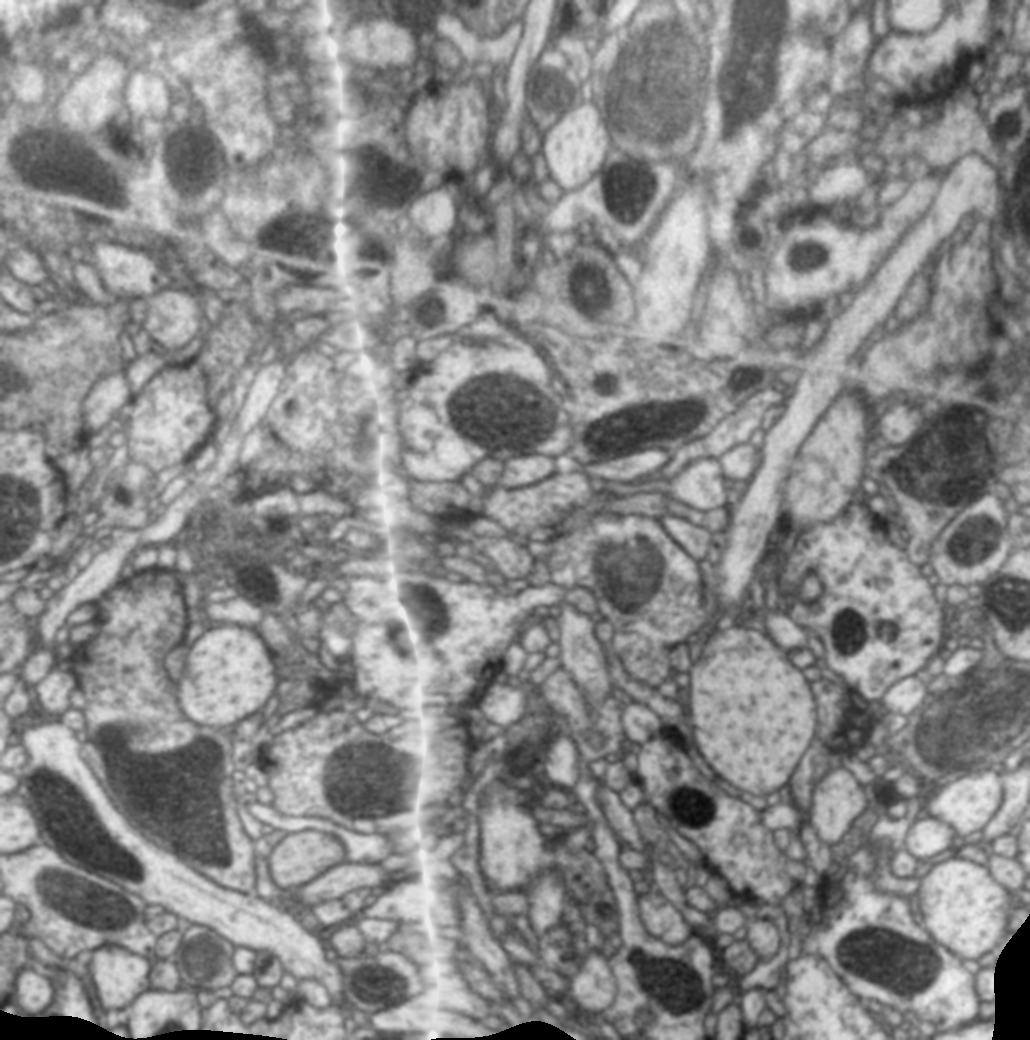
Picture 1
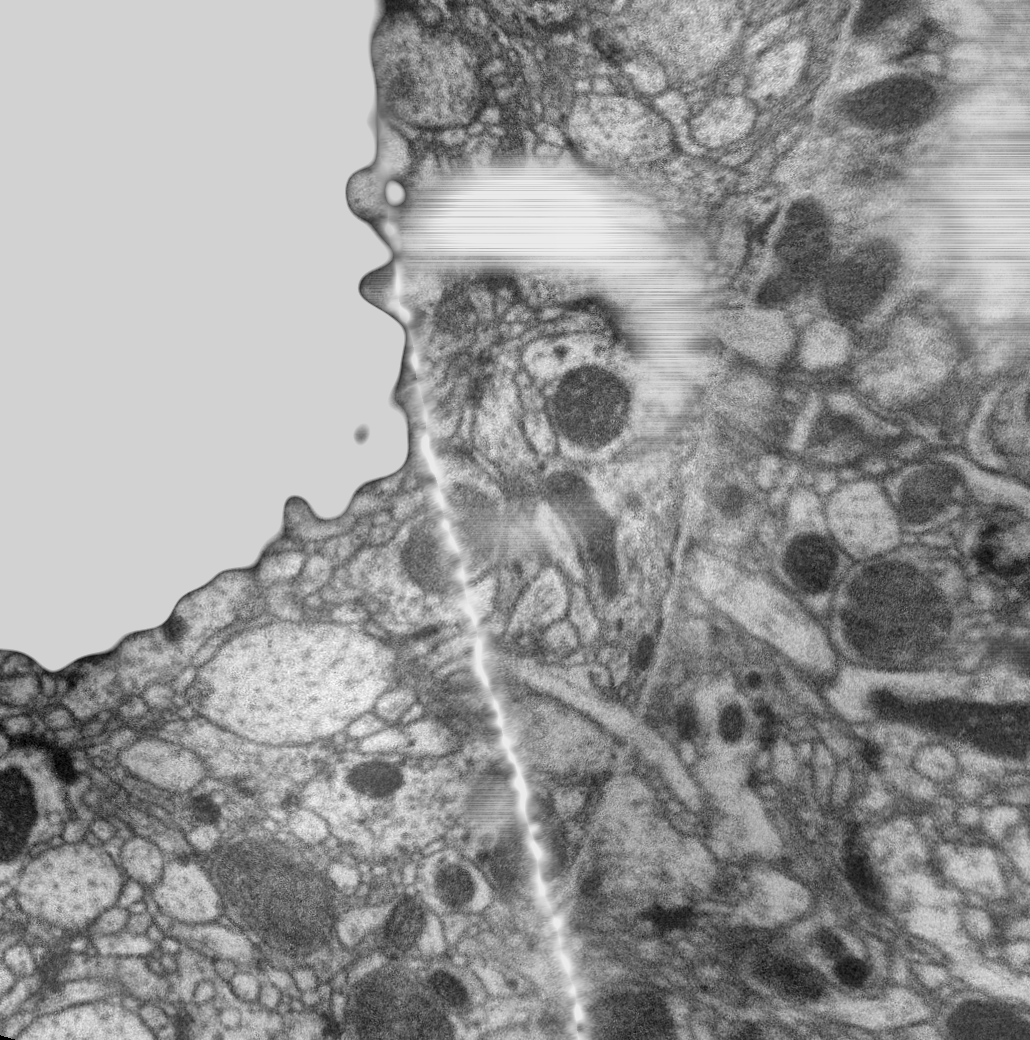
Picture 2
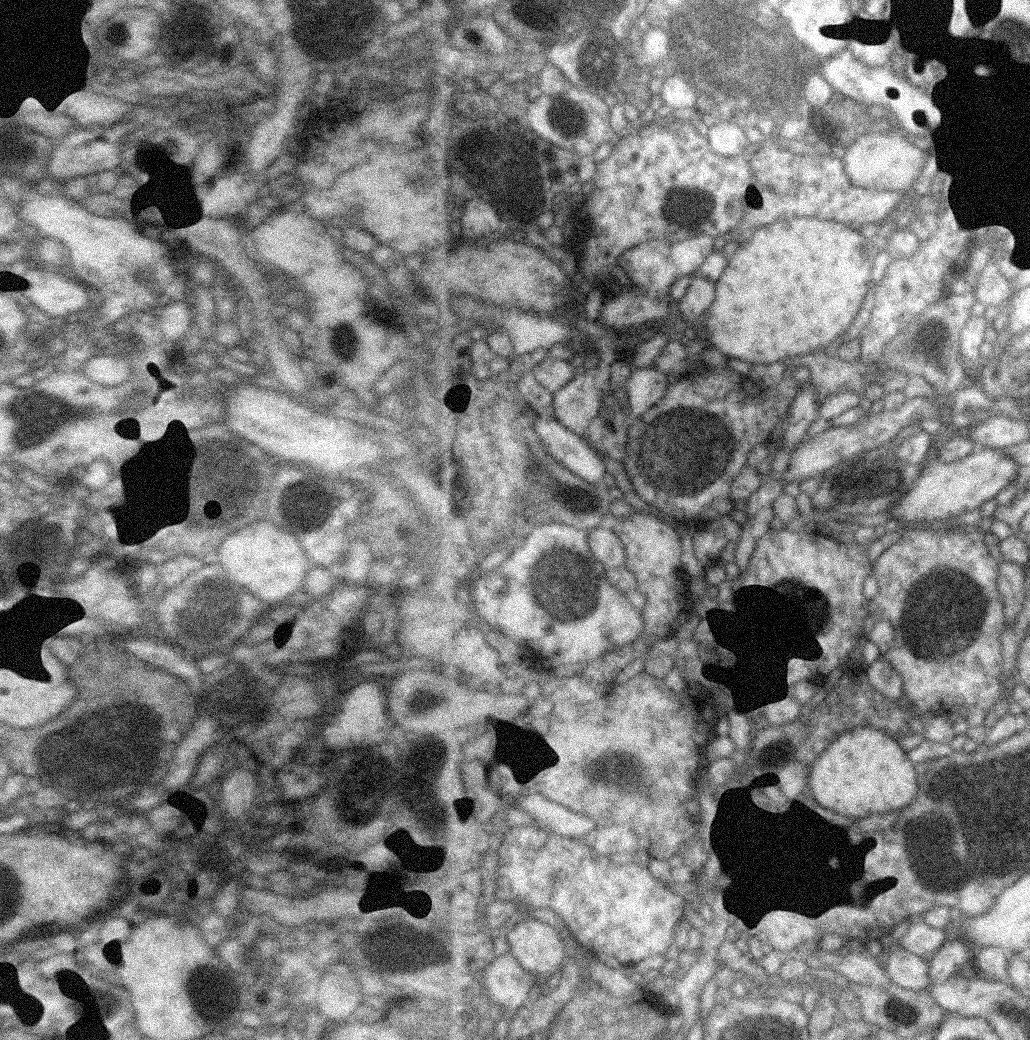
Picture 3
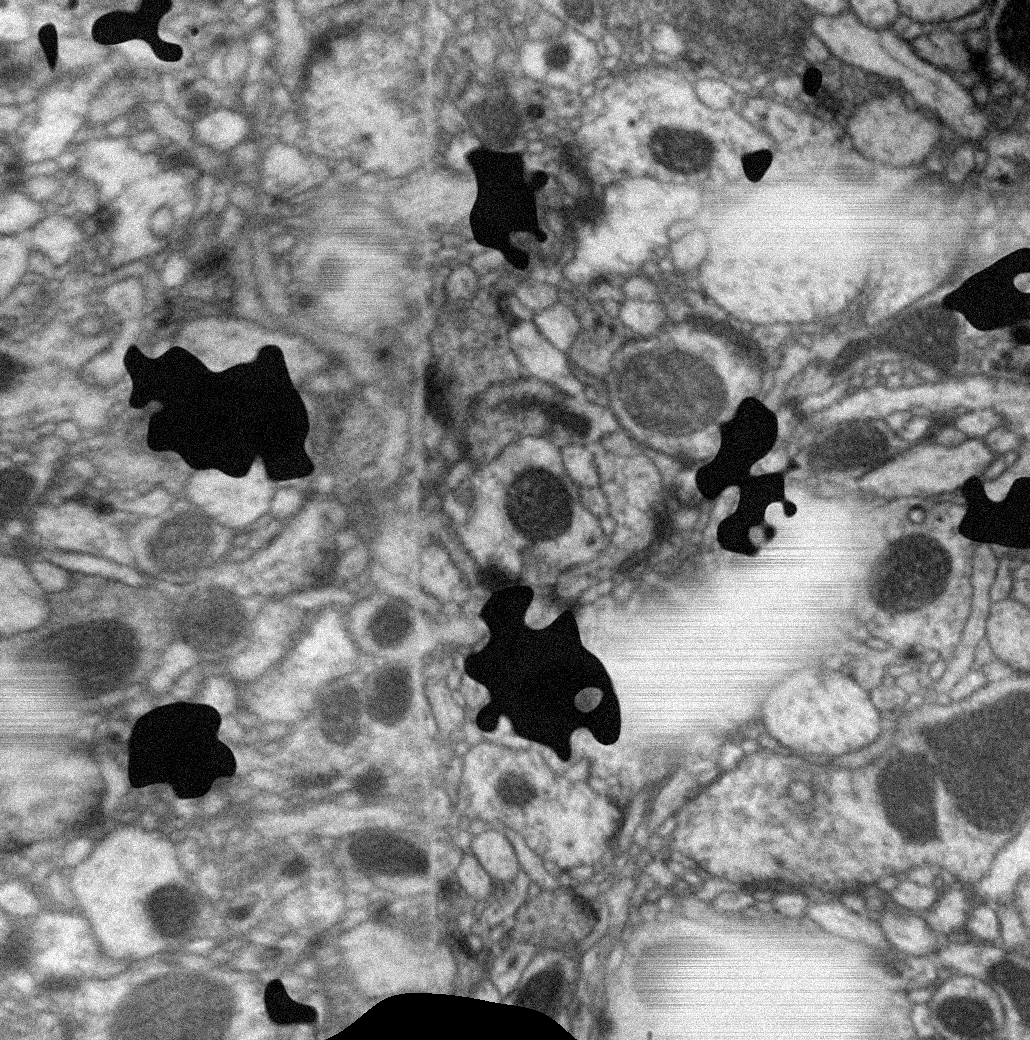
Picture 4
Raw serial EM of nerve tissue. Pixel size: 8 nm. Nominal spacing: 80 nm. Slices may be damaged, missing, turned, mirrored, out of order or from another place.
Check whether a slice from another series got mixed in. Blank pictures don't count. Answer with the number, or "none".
none

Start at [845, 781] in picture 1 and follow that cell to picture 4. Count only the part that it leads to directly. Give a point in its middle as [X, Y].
[885, 130]

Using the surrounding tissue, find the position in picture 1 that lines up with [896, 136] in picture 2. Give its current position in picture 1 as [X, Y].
[231, 164]

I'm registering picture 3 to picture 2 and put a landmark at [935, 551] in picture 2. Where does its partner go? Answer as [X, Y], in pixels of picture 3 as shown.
[179, 554]

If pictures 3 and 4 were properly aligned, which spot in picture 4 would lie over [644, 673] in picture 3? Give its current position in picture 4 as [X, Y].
[606, 599]

